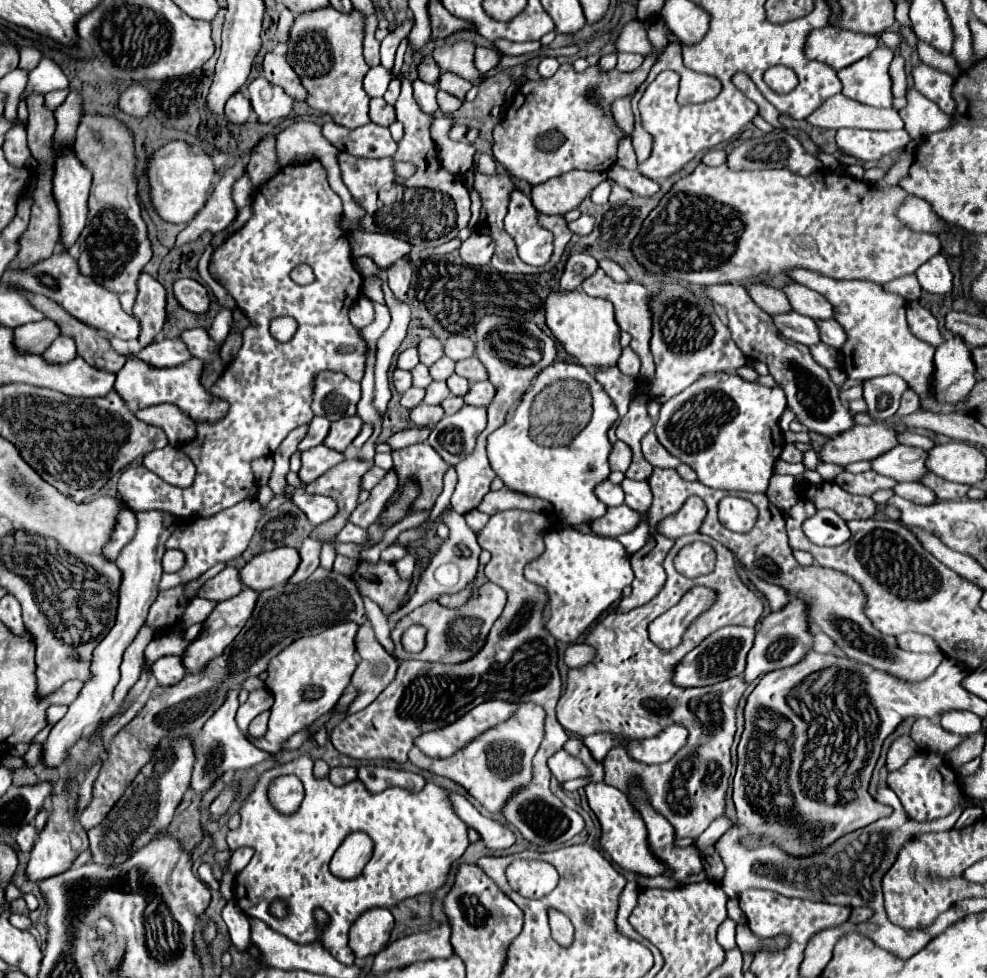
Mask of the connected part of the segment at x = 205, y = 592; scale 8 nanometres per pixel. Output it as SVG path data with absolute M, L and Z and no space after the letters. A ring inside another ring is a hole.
M229 565L217 577L207 579L197 595L203 599L211 599L211 601L225 601L237 595L241 589L243 589L243 583L239 577L239 569Z

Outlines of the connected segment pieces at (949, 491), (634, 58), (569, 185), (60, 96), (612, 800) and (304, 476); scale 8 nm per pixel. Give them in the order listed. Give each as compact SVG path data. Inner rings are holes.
M929 473L929 475L923 479L923 485L927 485L929 489L933 489L939 499L961 499L961 497L965 497L967 491L971 489L969 485L959 485L959 483L943 481L943 479L937 477L935 473Z
M619 53L617 69L619 71L635 71L641 65L641 57L635 53Z
M571 171L535 185L531 201L539 213L565 215L567 211L577 209L579 203L605 179L605 173Z
M61 89L61 91L55 91L55 93L47 93L45 95L45 105L53 111L55 107L59 107L65 101L67 93L69 93L69 89Z
M603 781L587 783L585 795L587 795L589 807L593 809L593 813L597 815L597 819L601 823L601 841L599 841L601 849L607 851L619 867L631 869L637 875L647 875L647 877L663 875L665 865L651 853L651 849L647 845L647 829L643 825L643 819L641 819L639 811L629 803L629 799L619 789L605 785Z
M313 449L303 453L303 465L299 469L299 479L307 485L321 477L325 471L335 467L337 463L345 461L345 455L335 449Z

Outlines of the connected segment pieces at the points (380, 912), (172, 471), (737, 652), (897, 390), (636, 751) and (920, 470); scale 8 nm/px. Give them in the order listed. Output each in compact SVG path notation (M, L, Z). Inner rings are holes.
M367 909L349 929L349 947L359 959L375 955L387 945L391 929L393 915L389 909Z
M179 447L151 451L143 457L143 465L175 487L189 487L195 481L195 463Z
M723 627L711 633L701 645L685 655L685 659L675 669L675 683L681 687L701 687L701 685L715 685L727 677L737 677L743 673L747 665L747 653L753 647L755 629L749 627Z
M895 375L873 377L863 383L863 399L867 403L869 415L873 421L885 421L895 415L899 409L901 395L909 389L909 385Z
M671 725L653 739L627 741L627 751L635 761L641 763L665 763L685 745L685 739L687 731L679 725Z
M897 445L895 449L879 455L871 461L873 471L891 477L895 481L921 481L929 469L925 465L927 451L909 447L909 445Z

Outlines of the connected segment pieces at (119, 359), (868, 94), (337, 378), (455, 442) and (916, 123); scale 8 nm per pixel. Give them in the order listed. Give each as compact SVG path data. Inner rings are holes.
M23 293L29 303L33 307L37 307L39 311L45 313L45 317L55 319L55 323L59 323L61 333L63 335L71 335L77 343L77 355L83 357L89 365L103 369L103 371L111 371L111 373L119 373L119 369L125 365L125 357L119 355L107 341L107 337L103 337L97 329L77 321L75 317L71 317L67 311L63 311L63 307L59 307L57 303L49 301L43 295L31 295L31 293Z
M887 49L883 51L885 53L871 53L855 65L839 71L843 95L873 107L893 107L889 65L895 55Z
M319 373L313 387L313 413L339 421L357 413L359 397L359 383L347 379L343 373Z
M465 405L455 415L445 415L429 435L429 445L443 457L445 463L457 465L467 457L477 443L479 433L487 425L487 409Z
M915 89L907 91L907 107L899 111L905 121L905 131L913 137L929 137L931 133L949 129L953 125L953 117L941 113L933 101L919 95Z

